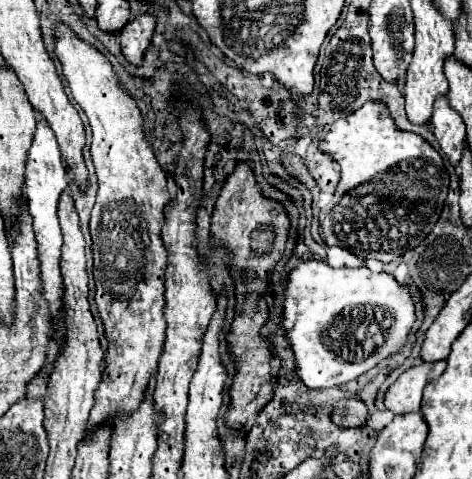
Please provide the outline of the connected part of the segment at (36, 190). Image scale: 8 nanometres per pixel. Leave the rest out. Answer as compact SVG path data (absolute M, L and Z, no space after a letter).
M39 116L39 120L37 120L37 130L35 130L35 138L33 138L33 144L31 144L31 150L29 150L29 156L27 156L27 170L25 170L25 194L27 194L27 198L29 198L29 212L31 212L31 216L33 216L33 226L35 226L35 236L37 236L37 242L39 242L39 260L41 260L41 280L43 280L43 294L45 294L45 300L51 304L51 314L53 314L53 326L57 328L57 308L59 308L59 298L61 298L61 294L63 294L63 278L61 278L61 272L59 272L59 258L61 258L61 228L59 228L59 220L57 220L57 202L59 202L59 196L61 196L61 192L67 188L67 168L63 166L63 158L61 158L61 154L59 154L59 142L55 142L55 134L51 134L51 126L47 126L47 122L43 122L41 120L41 116Z

